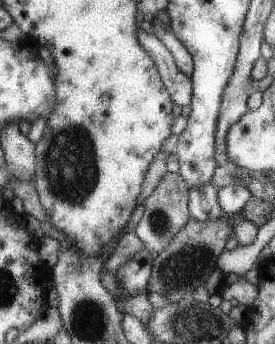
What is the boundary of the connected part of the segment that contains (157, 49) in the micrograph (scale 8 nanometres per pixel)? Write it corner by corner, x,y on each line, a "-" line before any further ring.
142,30
135,32
139,44
151,55
158,67
166,91
176,105
188,105
191,102
191,79
184,75
174,63
172,54
162,45
155,34
145,33

